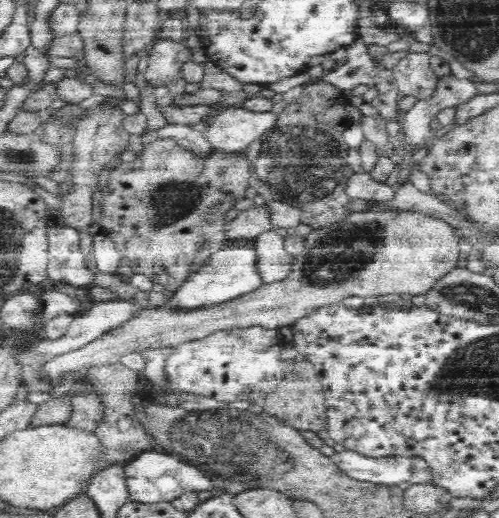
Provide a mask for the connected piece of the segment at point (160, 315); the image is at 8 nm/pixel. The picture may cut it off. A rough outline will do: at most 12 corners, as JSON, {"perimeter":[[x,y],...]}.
{"perimeter":[[416,211],[314,228],[278,281],[142,309],[44,365],[51,381],[214,331],[293,325],[346,297],[425,294],[463,237]]}

